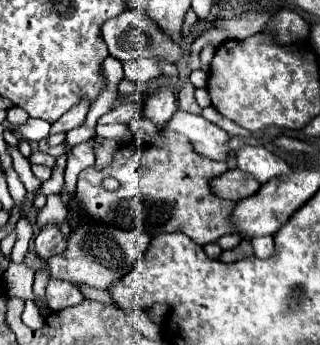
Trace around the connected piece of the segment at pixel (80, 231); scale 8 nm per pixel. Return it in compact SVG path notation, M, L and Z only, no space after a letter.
M80 218L72 222L72 236L68 238L68 248L60 256L52 256L42 262L38 254L28 252L24 264L38 270L40 266L50 266L50 276L68 280L68 282L84 282L88 286L108 290L112 282L118 282L132 266L138 262L142 252L148 248L150 236L140 230L122 230L116 226L104 226L100 222L90 222L88 218Z

